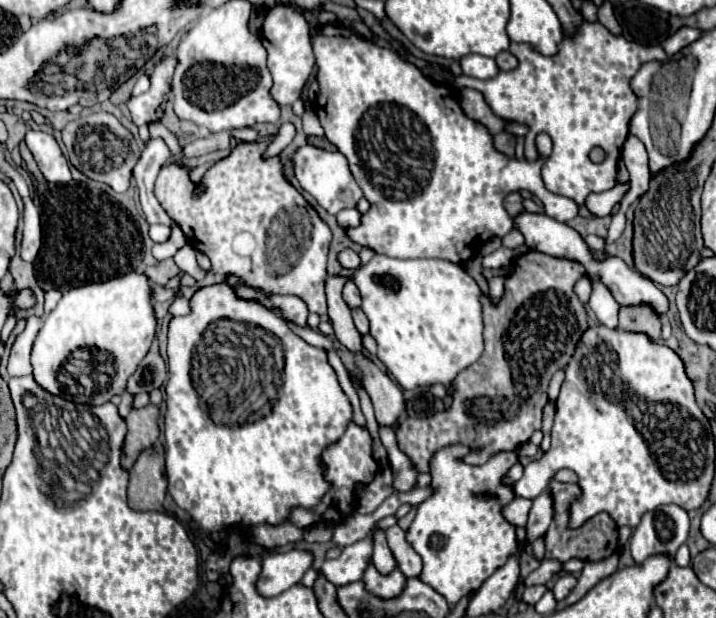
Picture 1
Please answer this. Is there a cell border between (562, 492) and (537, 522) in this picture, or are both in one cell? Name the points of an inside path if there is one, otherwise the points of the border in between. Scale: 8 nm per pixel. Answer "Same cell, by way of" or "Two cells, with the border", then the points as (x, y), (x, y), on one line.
Two cells, with the border (544, 536), (545, 532), (548, 531), (548, 529), (550, 528), (553, 519), (553, 497), (552, 494), (549, 492), (548, 488)

